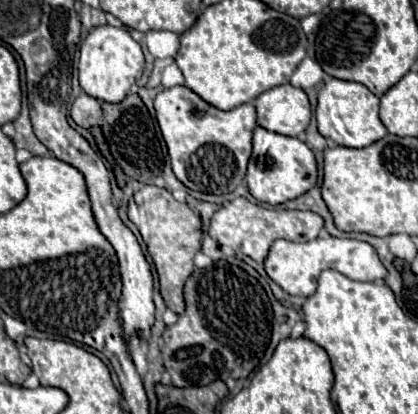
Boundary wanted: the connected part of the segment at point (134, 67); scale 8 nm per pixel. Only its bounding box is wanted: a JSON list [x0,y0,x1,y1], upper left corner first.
[78,25,144,103]

